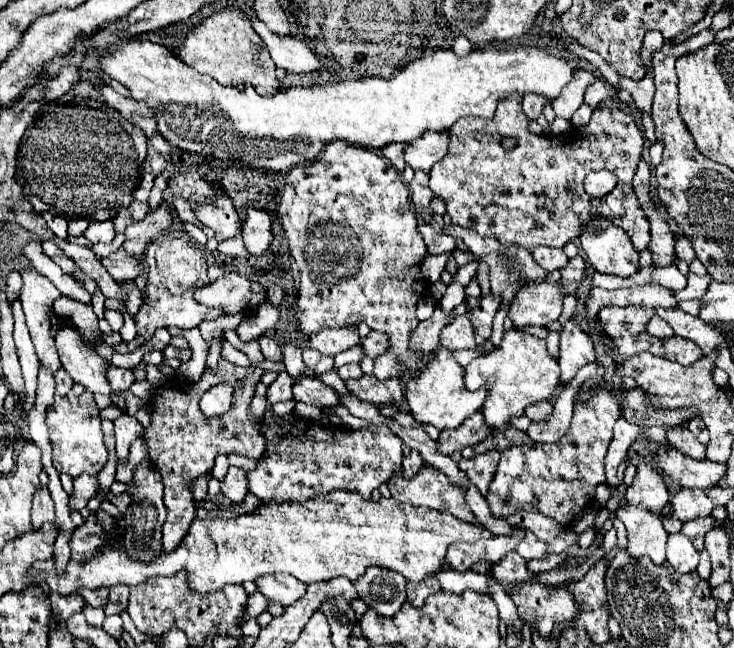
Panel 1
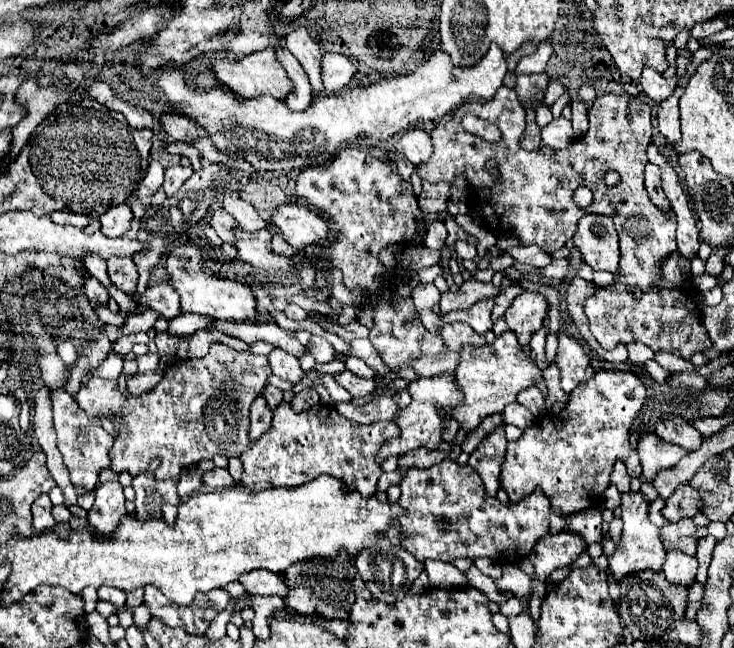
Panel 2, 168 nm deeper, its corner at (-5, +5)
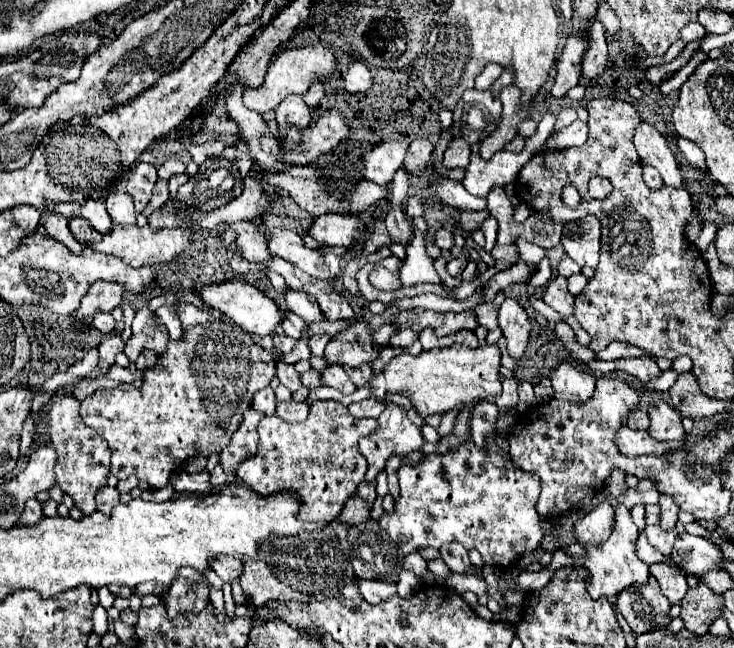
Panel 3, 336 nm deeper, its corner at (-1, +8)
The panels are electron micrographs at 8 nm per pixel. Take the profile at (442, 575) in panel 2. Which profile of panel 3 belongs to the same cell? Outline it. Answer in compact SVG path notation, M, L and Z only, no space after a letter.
M407 554L403 568L405 568L405 570L413 570L413 572L419 574L419 576L427 576L427 574L429 574L427 562L423 560L421 554Z

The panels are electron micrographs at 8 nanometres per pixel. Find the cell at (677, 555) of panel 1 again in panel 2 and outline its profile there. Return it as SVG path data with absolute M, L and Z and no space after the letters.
M677 549L667 553L663 573L671 585L689 587L695 581L695 571L697 571L697 559L693 555L679 553Z

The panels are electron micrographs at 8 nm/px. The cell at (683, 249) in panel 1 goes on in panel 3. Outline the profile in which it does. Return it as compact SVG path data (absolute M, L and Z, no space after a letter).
M641 122L635 130L635 148L639 152L639 158L643 164L651 164L663 178L665 186L669 188L681 188L683 176L679 174L675 156L671 148L667 146L667 140L661 132L657 132L651 124Z

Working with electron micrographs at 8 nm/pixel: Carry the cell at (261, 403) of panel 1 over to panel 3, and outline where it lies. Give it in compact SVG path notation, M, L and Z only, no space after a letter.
M247 408L247 412L243 414L243 422L239 426L239 430L233 434L231 444L227 448L221 450L221 464L225 466L227 472L235 472L237 464L241 460L251 458L251 454L255 454L257 450L257 424L263 418L263 412L255 410L255 408Z

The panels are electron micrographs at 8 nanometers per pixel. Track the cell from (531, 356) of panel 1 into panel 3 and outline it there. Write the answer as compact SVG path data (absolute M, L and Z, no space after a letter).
M453 344L449 348L441 348L441 350L429 350L429 352L421 352L417 356L413 354L399 354L395 356L383 370L383 374L379 376L371 376L369 384L373 386L373 396L383 400L385 392L401 392L405 394L413 408L419 412L419 416L429 416L429 414L441 414L441 412L449 412L449 410L457 410L459 406L465 408L473 408L475 404L479 404L481 400L485 400L487 396L497 398L501 394L501 350L497 344L485 344L479 348L467 348L461 344Z

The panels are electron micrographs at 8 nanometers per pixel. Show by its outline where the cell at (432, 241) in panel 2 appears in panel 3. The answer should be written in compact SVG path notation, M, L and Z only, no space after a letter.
M441 228L441 230L437 230L437 232L435 232L433 240L435 240L435 244L437 244L439 248L445 248L445 250L449 250L449 248L451 248L451 244L453 244L453 234Z

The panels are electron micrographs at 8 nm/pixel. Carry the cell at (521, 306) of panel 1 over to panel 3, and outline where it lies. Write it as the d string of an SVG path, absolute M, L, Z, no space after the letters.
M507 298L499 310L499 326L507 338L507 352L511 354L511 358L519 360L527 348L527 340L531 332L531 324L525 308L517 300Z

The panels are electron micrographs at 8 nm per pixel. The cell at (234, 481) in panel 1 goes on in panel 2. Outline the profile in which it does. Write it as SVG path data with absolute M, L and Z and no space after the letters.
M215 467L215 469L203 473L203 485L209 487L209 489L231 489L237 483L231 479L227 469L217 469Z

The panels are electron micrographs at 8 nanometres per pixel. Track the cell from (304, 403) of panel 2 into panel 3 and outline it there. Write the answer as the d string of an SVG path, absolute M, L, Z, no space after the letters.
M277 402L277 414L287 422L303 422L309 414L309 402Z

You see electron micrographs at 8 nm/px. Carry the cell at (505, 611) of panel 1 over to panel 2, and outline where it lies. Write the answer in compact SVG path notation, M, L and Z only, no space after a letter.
M477 557L477 559L475 559L475 567L477 567L483 575L491 577L493 581L497 581L497 579L501 577L501 565L495 563L495 561L491 561L491 559L487 559L487 557Z

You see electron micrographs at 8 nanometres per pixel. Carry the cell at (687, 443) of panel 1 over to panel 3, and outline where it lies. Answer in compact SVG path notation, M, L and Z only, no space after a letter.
M653 402L649 406L649 434L655 440L685 440L685 430L681 424L681 414L667 402Z

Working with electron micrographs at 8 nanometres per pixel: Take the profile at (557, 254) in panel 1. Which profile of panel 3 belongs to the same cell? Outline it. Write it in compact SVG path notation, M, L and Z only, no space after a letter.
M509 244L509 246L495 246L491 256L495 260L501 260L501 262L517 262L519 260L519 252L517 252L517 246L515 244Z

